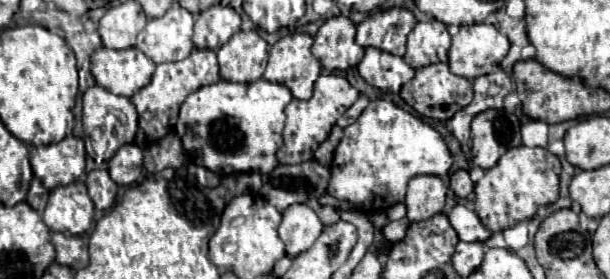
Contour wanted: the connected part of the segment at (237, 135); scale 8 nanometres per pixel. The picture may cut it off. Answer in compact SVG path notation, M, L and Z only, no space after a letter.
M259 78L253 84L219 80L185 98L175 132L189 158L217 176L235 172L269 174L277 166L275 154L283 146L283 110L291 98L289 88L265 78Z

